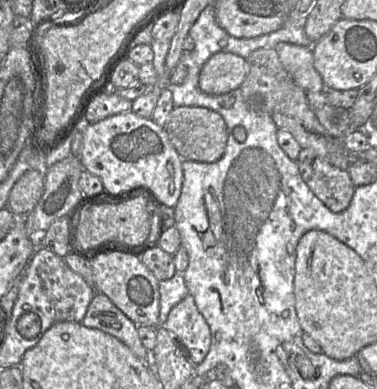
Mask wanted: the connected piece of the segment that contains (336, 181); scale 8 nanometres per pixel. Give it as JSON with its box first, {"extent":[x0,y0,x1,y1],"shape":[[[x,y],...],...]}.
{"extent":[297,148,356,213],"shape":[[[310,148],[301,149],[297,164],[304,182],[330,211],[339,213],[349,206],[356,186],[348,171],[333,166]]]}

